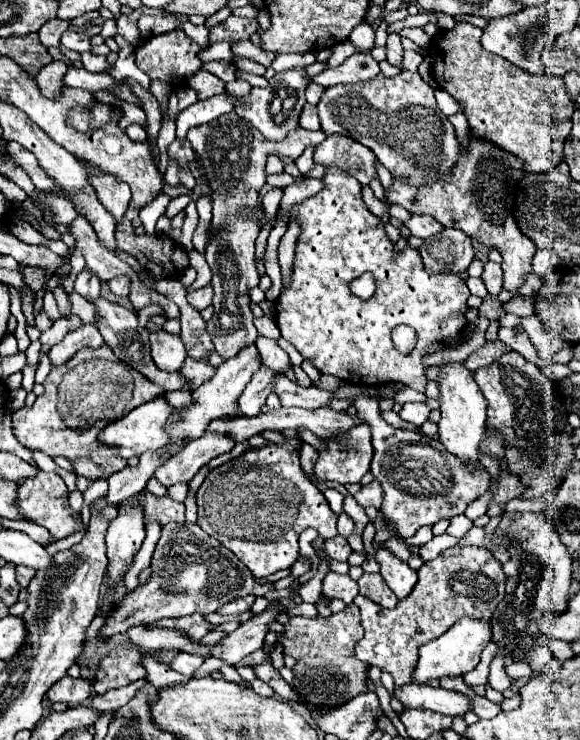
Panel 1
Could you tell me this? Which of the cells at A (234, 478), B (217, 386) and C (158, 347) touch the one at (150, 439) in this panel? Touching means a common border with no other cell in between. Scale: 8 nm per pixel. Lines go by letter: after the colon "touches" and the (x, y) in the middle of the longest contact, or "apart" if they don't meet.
A: apart
B: touches (167, 425)
C: apart

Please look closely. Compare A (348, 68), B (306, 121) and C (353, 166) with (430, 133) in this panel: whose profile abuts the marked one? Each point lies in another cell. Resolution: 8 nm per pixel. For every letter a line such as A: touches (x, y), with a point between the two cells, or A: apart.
A: touches (354, 83)
B: touches (318, 117)
C: touches (358, 141)

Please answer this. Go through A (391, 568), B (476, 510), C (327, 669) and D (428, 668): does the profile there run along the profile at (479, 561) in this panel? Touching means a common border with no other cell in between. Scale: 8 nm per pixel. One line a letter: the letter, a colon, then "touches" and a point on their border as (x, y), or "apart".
A: touches (412, 588)
B: apart
C: touches (361, 637)
D: touches (439, 636)

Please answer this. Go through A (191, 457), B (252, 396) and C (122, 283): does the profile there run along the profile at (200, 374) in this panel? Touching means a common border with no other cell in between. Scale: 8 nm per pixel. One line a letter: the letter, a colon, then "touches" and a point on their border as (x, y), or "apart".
A: apart
B: apart
C: apart

